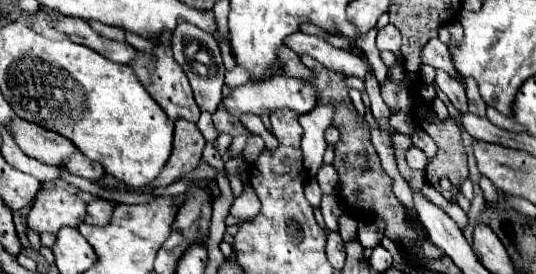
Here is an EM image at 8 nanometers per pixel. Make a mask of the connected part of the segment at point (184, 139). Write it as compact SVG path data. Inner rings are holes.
M177 118L171 158L165 164L163 172L153 180L153 186L169 186L177 178L193 172L201 162L203 148L205 148L205 138L199 132L197 124L185 118Z

